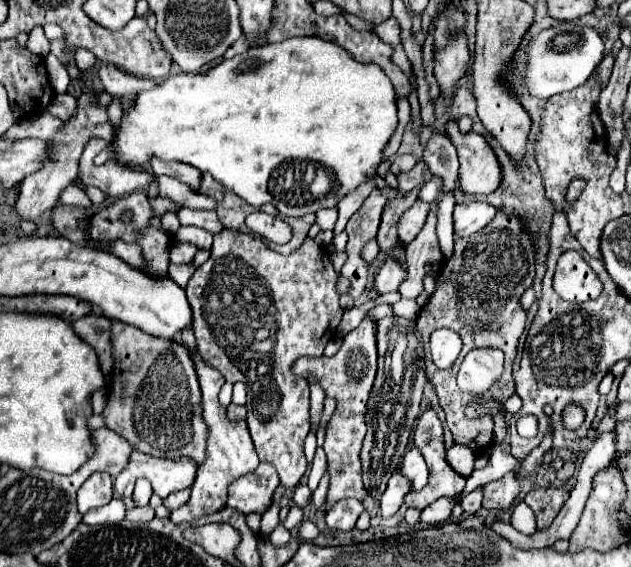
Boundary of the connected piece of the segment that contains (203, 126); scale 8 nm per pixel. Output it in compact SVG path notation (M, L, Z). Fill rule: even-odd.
M293 37L293 39L285 39L281 43L267 43L263 47L251 47L243 55L235 55L233 59L221 61L219 65L209 69L207 73L199 73L199 75L197 73L171 75L169 79L159 83L155 89L137 93L137 97L131 101L131 105L123 111L123 117L121 117L119 125L115 125L115 137L111 139L109 147L103 149L95 157L95 163L97 165L105 165L107 161L117 161L119 165L125 165L125 167L145 167L151 161L151 157L157 157L157 159L161 159L165 163L169 163L169 161L187 163L187 165L193 165L195 169L199 169L201 173L209 171L225 189L237 193L243 201L247 201L253 207L259 207L263 203L271 203L285 217L303 217L307 213L317 213L323 207L335 207L339 203L339 199L345 197L345 193L353 191L363 181L373 180L377 188L388 188L386 181L377 175L377 165L381 163L381 151L387 145L389 137L395 133L395 129L397 129L395 91L393 91L393 85L391 85L389 77L377 65L357 63L345 49L341 49L333 41L323 41L319 37ZM303 161L305 161L305 167L309 167L309 163L315 163L317 169L325 169L325 171L333 173L333 185L331 185L327 195L315 199L309 193L311 179L303 171Z

